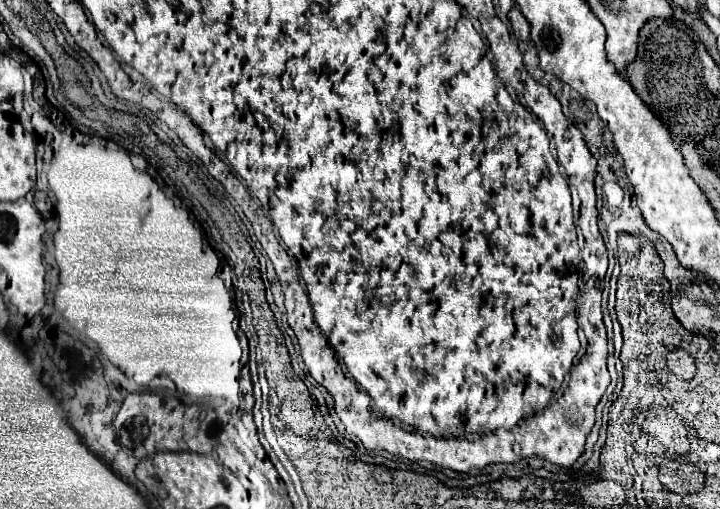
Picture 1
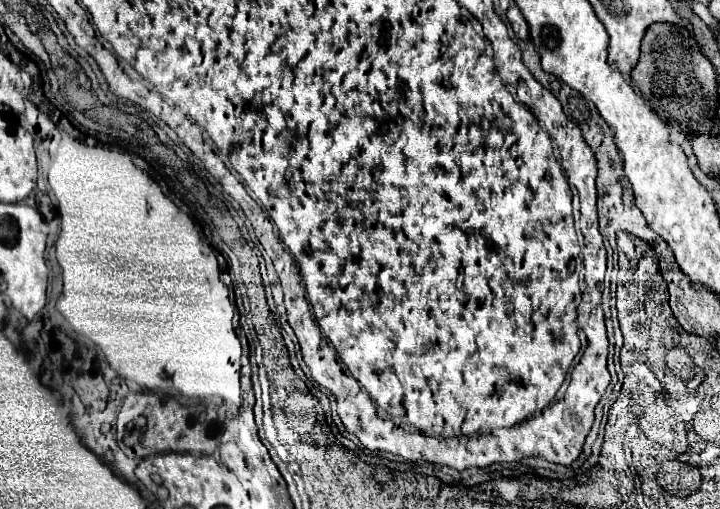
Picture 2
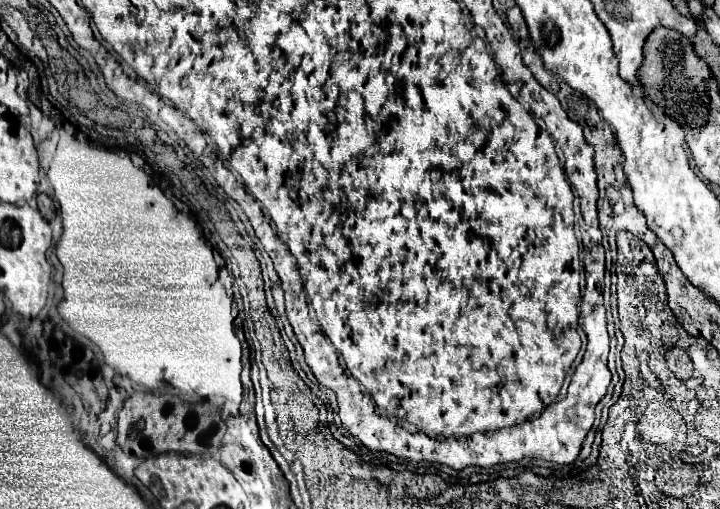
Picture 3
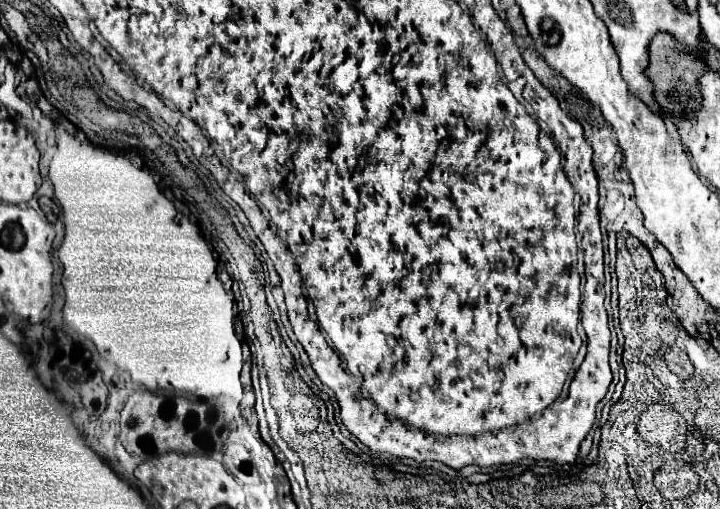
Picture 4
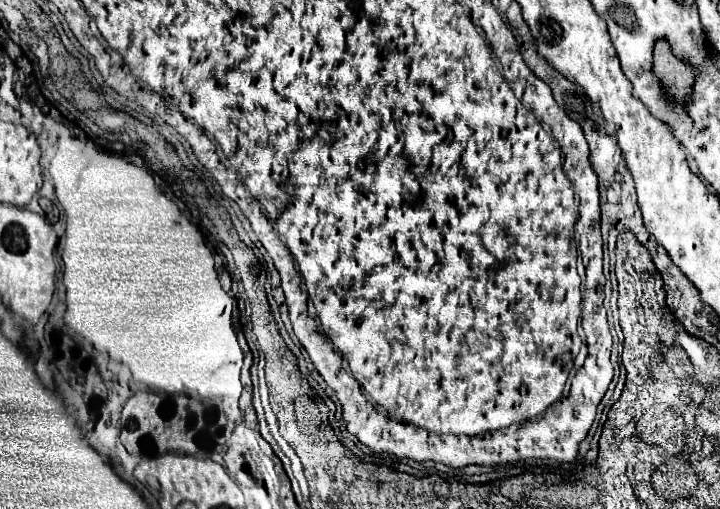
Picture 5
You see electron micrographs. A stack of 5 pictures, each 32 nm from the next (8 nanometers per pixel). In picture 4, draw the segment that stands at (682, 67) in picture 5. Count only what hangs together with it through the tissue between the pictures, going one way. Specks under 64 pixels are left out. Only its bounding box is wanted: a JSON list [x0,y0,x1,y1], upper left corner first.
[646,34,704,114]

